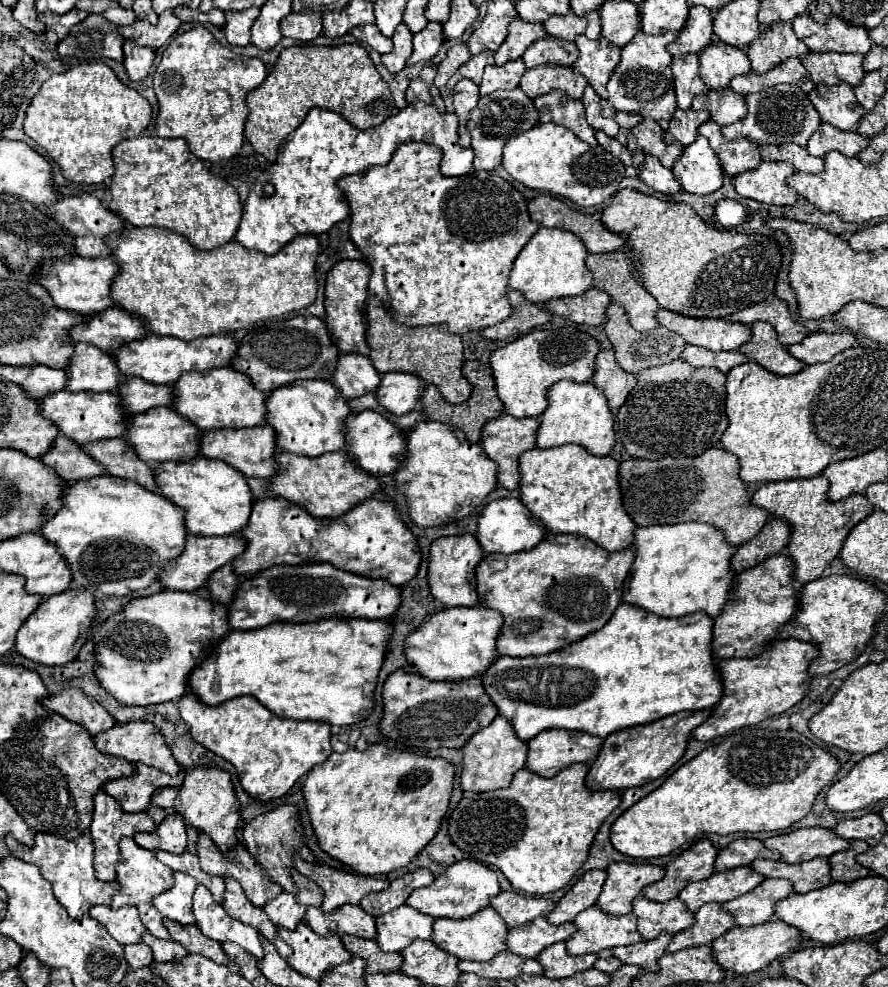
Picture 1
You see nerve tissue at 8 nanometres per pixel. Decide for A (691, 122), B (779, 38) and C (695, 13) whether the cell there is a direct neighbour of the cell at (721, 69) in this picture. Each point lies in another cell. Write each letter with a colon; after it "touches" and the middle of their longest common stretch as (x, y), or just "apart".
A: apart
B: touches (750, 60)
C: touches (706, 46)

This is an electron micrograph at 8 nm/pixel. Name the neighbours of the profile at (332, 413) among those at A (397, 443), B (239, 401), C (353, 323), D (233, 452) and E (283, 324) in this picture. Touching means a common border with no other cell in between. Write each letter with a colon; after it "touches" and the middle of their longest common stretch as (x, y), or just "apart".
A: touches (344, 430)
B: touches (264, 409)
C: apart
D: touches (274, 435)
E: touches (298, 380)

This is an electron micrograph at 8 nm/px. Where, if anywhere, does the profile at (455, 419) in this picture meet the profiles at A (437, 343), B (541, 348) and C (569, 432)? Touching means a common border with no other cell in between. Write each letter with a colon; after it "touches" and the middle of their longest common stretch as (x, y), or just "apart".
A: touches (468, 383)
B: touches (495, 389)
C: apart

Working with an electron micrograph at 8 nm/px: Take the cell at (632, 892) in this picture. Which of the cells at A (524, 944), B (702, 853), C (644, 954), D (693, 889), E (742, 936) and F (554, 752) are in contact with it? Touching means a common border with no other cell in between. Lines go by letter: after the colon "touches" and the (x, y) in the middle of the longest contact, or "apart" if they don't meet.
A: apart
B: touches (654, 882)
C: apart
D: apart
E: apart
F: apart

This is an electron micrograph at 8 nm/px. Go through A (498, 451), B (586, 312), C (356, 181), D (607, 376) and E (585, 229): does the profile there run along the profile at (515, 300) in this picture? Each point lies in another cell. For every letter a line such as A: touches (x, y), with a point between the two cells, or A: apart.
A: apart
B: touches (546, 309)
C: touches (506, 318)
D: apart
E: apart

